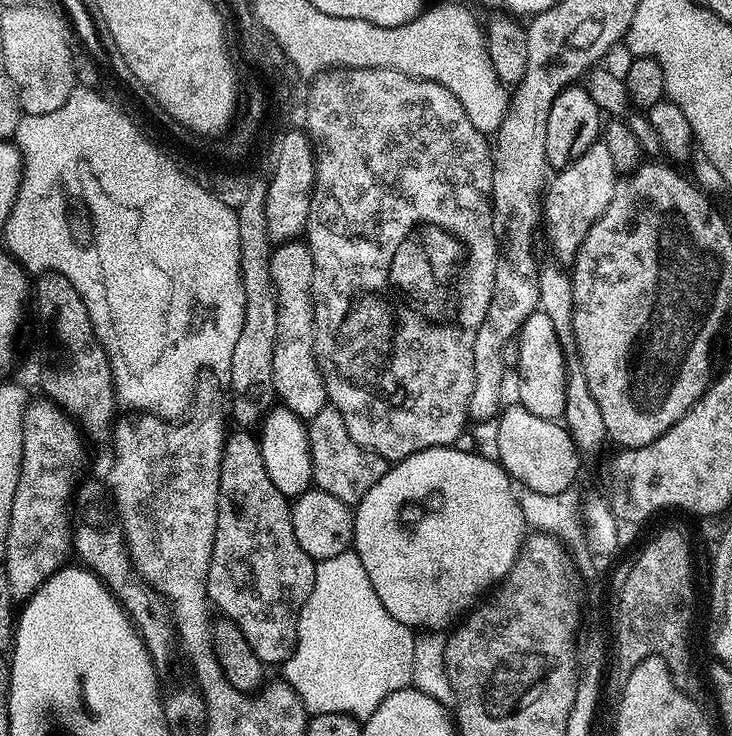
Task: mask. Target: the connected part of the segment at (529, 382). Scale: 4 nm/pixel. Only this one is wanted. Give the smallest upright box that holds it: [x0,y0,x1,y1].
[517,311,566,421]

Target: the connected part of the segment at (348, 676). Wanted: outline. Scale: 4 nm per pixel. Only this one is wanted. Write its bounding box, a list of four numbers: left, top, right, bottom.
[282,550,416,718]

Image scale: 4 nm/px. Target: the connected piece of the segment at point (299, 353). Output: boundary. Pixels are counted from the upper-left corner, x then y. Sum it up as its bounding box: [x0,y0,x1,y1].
[270,238,329,422]

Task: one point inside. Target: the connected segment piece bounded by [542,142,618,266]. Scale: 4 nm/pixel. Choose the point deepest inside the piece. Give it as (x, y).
(578, 195)

